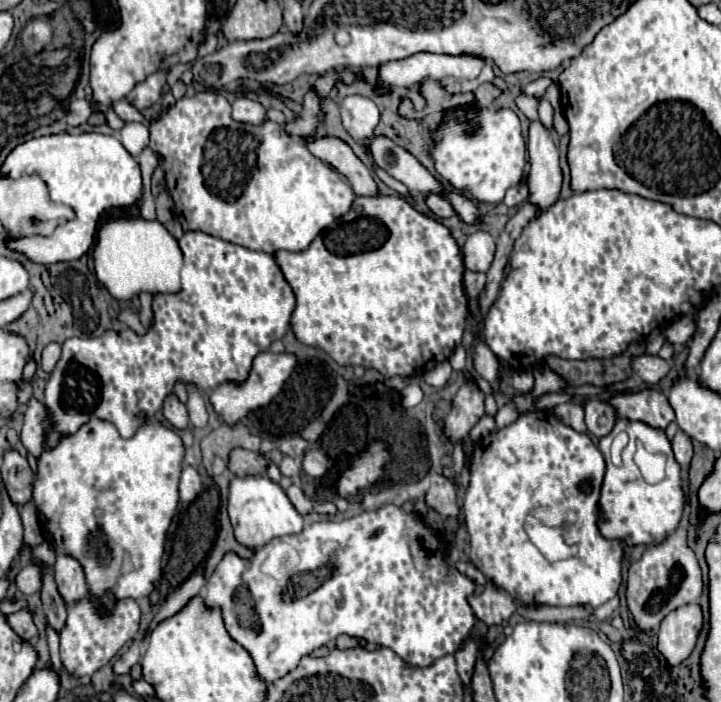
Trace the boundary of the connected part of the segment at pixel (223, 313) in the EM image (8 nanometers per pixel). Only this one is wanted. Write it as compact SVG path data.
M188 231L178 243L184 251L182 291L176 295L154 297L154 327L146 335L140 337L134 331L124 329L120 333L106 331L94 339L70 337L62 343L62 357L56 365L56 373L52 371L44 389L44 403L52 415L52 429L60 435L76 433L88 417L94 415L116 425L122 437L132 437L142 423L138 415L144 411L148 417L154 417L164 399L172 393L176 381L194 383L202 391L210 391L224 381L240 383L248 377L252 359L258 351L266 351L272 341L282 339L290 329L294 293L272 255L250 251L202 231Z

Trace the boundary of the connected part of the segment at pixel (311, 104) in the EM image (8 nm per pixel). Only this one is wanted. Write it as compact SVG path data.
M308 89L308 93L304 95L304 103L302 103L302 113L296 119L290 119L284 123L284 129L288 135L296 137L296 139L310 139L316 137L316 129L320 125L318 119L320 113L320 105L318 105L318 97L314 93L314 89Z

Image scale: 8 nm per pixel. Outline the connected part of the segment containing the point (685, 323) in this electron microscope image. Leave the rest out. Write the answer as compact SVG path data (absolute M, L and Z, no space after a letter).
M684 315L684 317L676 317L668 327L666 327L666 339L670 343L688 343L692 339L696 331L694 319Z

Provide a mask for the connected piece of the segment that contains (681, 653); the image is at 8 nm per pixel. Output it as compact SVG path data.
M698 603L678 607L662 619L658 651L664 655L668 665L680 665L692 653L702 621L702 609Z

